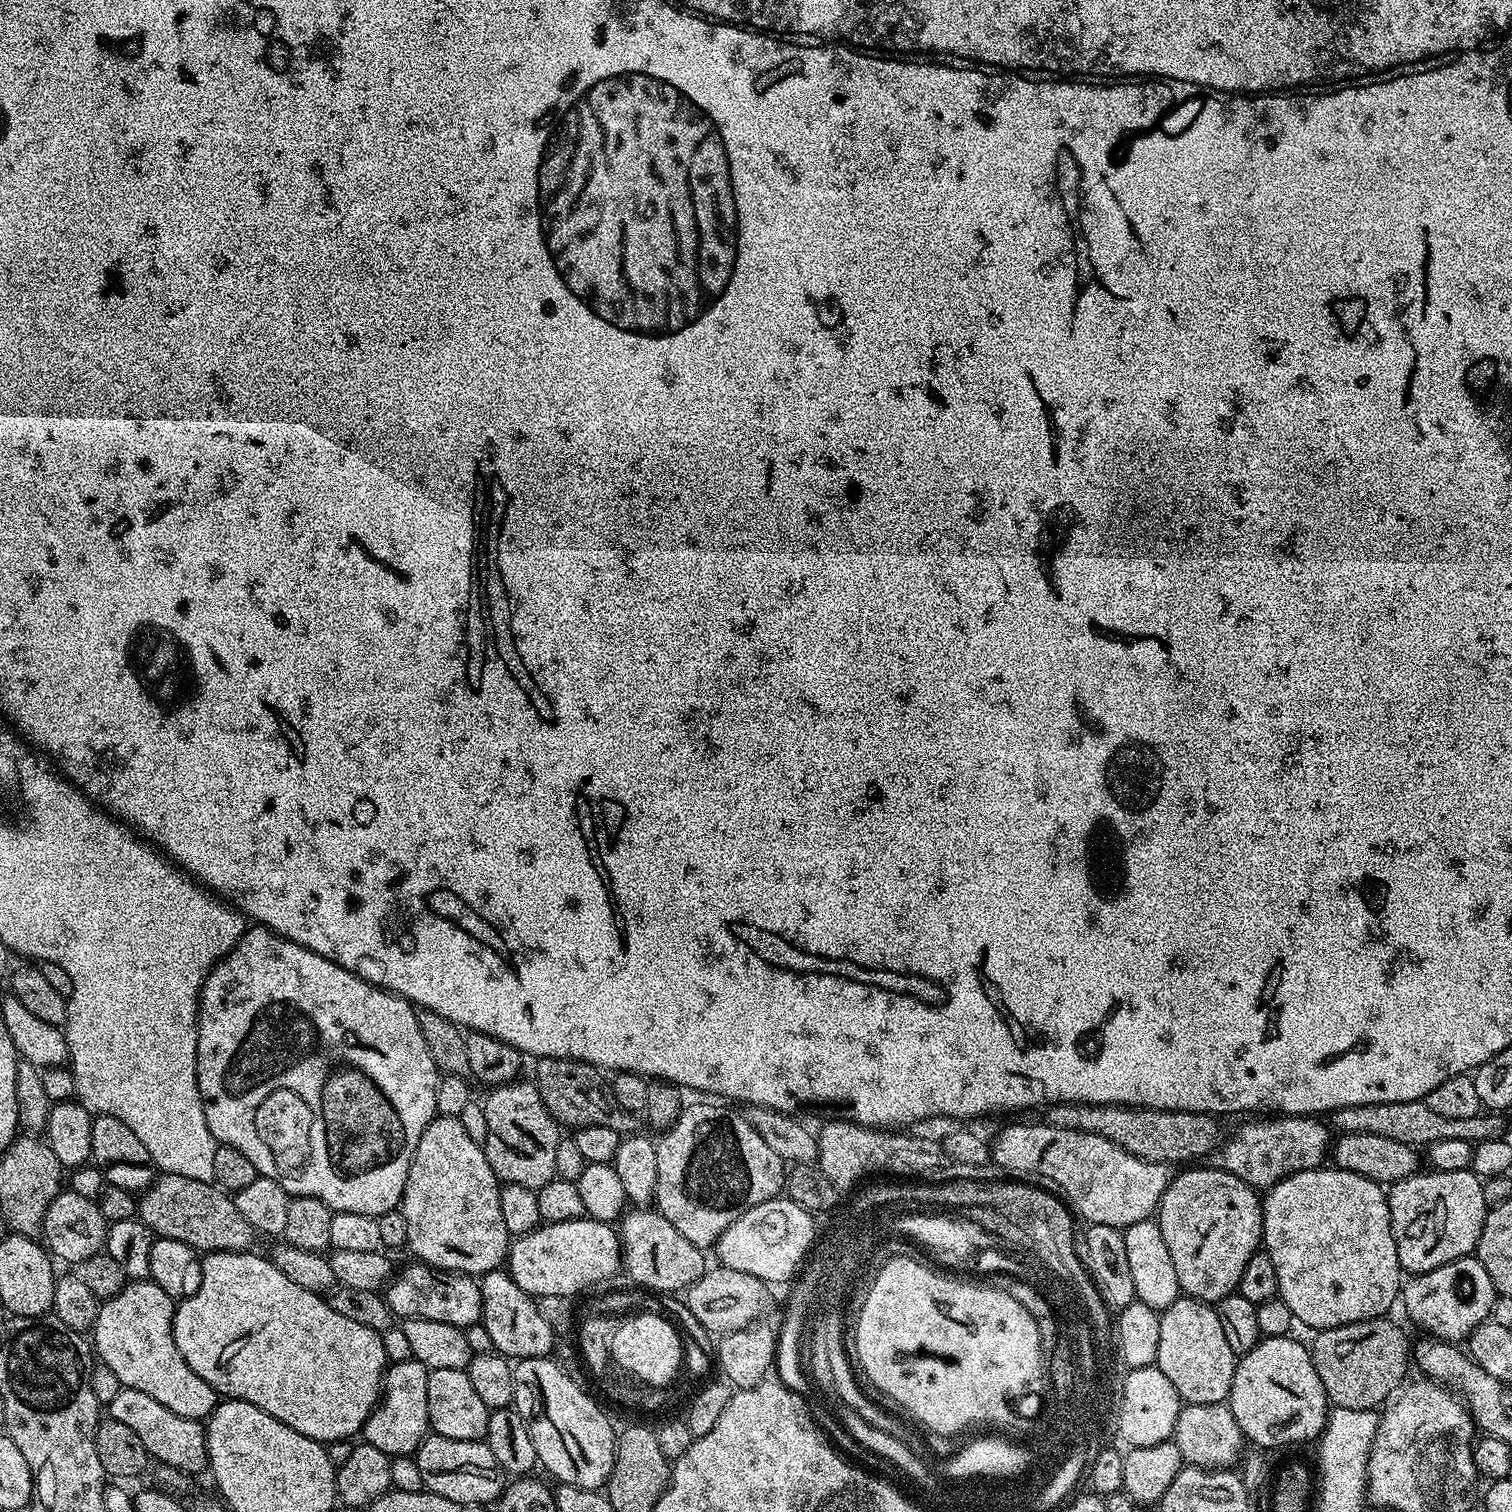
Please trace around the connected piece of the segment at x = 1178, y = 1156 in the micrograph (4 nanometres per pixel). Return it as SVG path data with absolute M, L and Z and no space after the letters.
M1053 1104L1047 1109L1047 1123L1058 1126L1062 1130L1082 1130L1090 1134L1098 1134L1107 1140L1113 1140L1122 1150L1142 1158L1146 1162L1176 1166L1179 1160L1192 1162L1195 1156L1207 1157L1216 1151L1222 1143L1220 1124L1215 1115L1207 1112L1167 1112L1157 1108L1129 1108L1122 1104Z

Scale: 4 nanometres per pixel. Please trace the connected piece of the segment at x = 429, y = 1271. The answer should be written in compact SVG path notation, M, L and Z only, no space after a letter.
M411 1263L393 1275L383 1293L384 1301L390 1306L393 1317L430 1318L434 1322L446 1322L462 1329L481 1323L482 1290L477 1277L432 1268L429 1264Z

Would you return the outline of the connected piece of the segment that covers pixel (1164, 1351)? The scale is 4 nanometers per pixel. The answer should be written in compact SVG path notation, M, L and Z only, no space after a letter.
M1191 1298L1175 1300L1160 1317L1160 1337L1155 1367L1170 1378L1181 1401L1189 1404L1223 1404L1232 1389L1238 1357L1226 1343L1222 1322L1211 1303Z

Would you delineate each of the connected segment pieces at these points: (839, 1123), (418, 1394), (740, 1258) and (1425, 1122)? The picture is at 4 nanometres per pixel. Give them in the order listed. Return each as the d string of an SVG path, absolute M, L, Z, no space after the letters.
M847 1118L832 1120L818 1129L818 1166L836 1181L848 1185L857 1176L872 1178L875 1172L889 1172L892 1178L920 1178L923 1172L932 1172L946 1164L944 1146L939 1139L911 1136L908 1130L881 1130L864 1124L853 1124Z
M414 1359L387 1365L382 1395L362 1429L363 1443L382 1450L390 1458L412 1456L415 1453L430 1432L426 1406L426 1382L429 1371L426 1365Z
M767 1200L743 1212L716 1241L714 1252L720 1255L719 1263L723 1267L745 1272L769 1285L787 1285L798 1273L800 1251L808 1248L815 1235L808 1217L787 1200Z
M1424 1100L1410 1102L1382 1102L1381 1104L1363 1104L1346 1106L1327 1113L1326 1123L1333 1133L1361 1132L1362 1134L1382 1134L1394 1142L1413 1146L1430 1146L1434 1142L1444 1142L1446 1138L1462 1138L1469 1142L1481 1140L1499 1140L1505 1135L1504 1120L1500 1114L1481 1114L1474 1118L1442 1118Z

